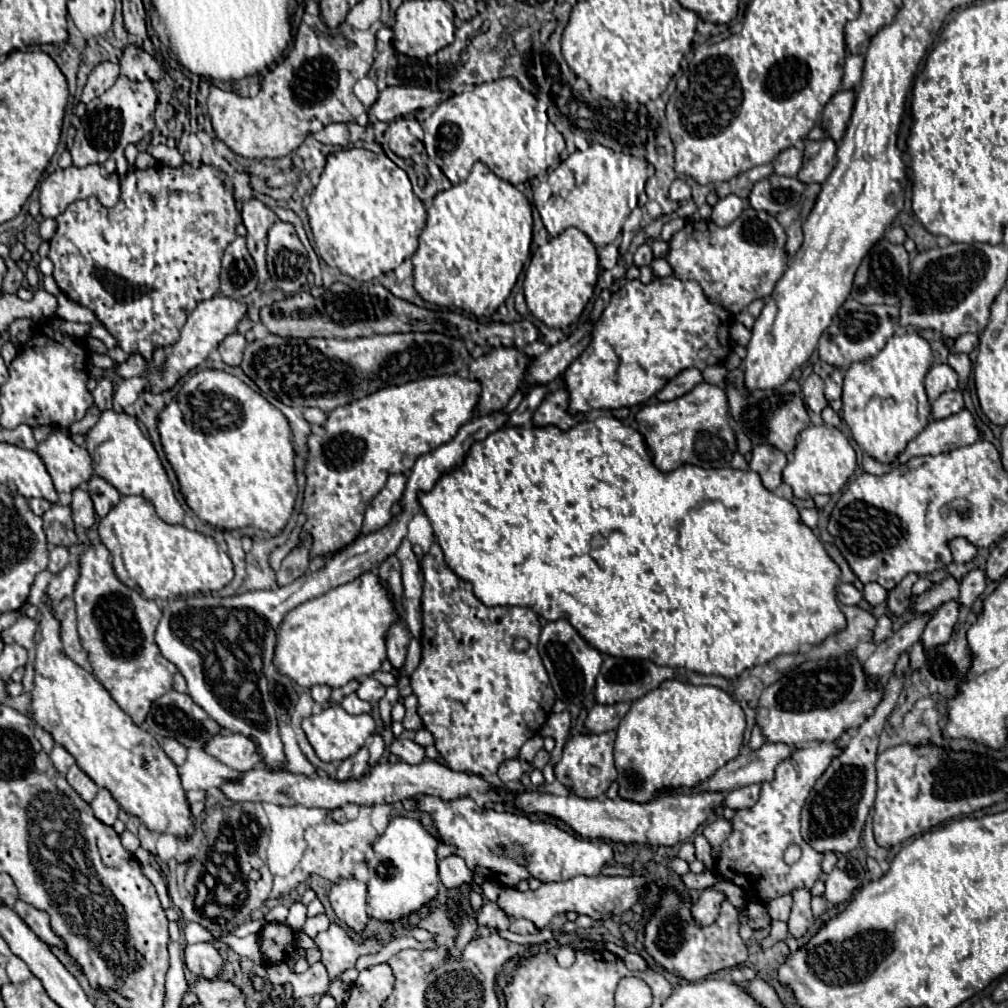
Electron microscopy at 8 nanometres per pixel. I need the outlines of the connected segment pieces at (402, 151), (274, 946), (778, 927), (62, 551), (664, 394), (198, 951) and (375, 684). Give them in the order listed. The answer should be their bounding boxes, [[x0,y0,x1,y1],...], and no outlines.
[[389,117,424,158],[259,923,295,965],[761,921,787,947],[49,547,69,573],[655,369,703,401],[185,943,223,979],[357,677,385,703]]

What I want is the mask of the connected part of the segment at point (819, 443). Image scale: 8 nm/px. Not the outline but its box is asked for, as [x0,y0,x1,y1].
[783,425,855,499]

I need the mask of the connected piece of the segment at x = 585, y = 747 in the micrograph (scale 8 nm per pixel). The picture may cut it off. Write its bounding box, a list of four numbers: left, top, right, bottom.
[553,731,617,799]

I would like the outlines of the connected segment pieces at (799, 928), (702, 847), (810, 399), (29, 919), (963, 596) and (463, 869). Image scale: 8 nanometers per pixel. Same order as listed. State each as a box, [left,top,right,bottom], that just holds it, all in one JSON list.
[[789,887,813,937],[693,835,713,867],[803,373,827,413],[13,901,65,949],[957,569,985,609],[439,855,473,887]]

